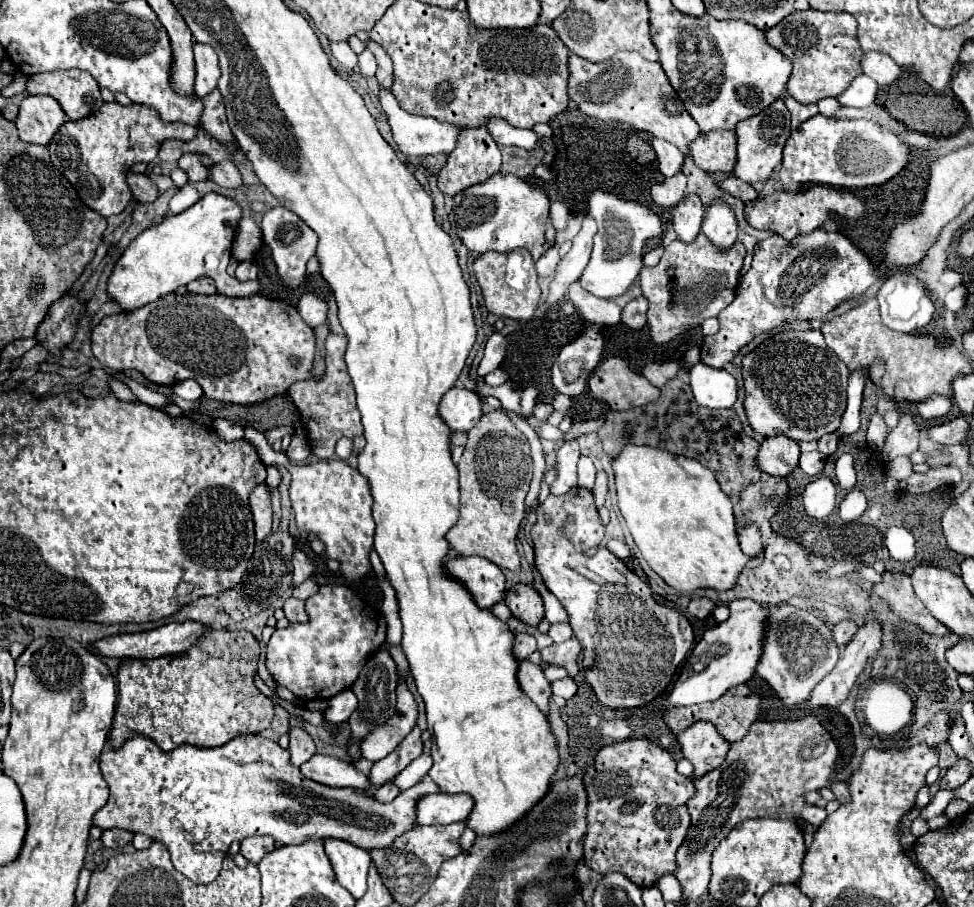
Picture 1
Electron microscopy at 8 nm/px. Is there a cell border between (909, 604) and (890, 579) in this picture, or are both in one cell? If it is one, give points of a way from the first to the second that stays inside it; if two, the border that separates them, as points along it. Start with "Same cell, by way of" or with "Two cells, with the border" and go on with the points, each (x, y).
Same cell, by way of (897, 598)

